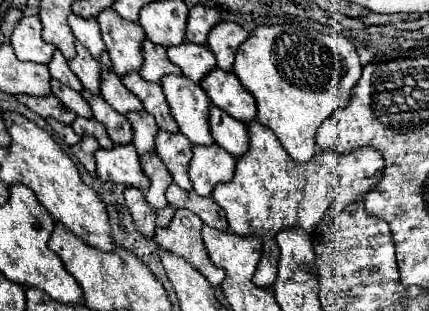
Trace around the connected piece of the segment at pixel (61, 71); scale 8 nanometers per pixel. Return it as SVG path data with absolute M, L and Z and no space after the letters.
M55 49L55 53L53 53L53 59L49 61L49 71L51 71L51 77L53 79L59 79L63 85L69 85L71 89L75 89L75 91L81 91L83 89L83 85L81 85L81 81L77 79L77 75L69 69L69 65L67 65L67 59Z

